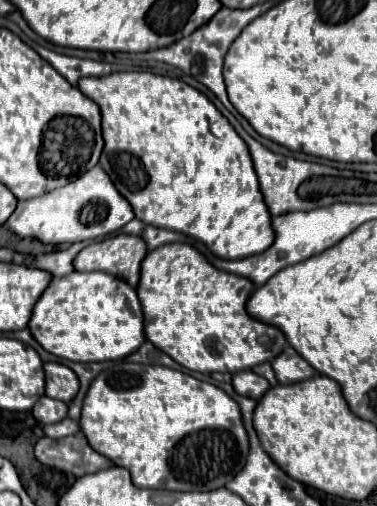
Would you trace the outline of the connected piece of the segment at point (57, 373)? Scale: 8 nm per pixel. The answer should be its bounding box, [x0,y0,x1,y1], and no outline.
[44,362,80,404]

